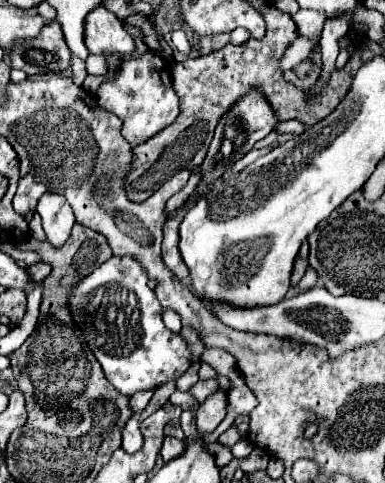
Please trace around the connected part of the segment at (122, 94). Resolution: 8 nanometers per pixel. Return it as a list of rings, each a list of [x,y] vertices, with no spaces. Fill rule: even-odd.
[[[154,51],[124,59],[118,75],[100,85],[96,93],[96,103],[104,111],[110,111],[122,119],[122,135],[126,141],[136,141],[136,145],[154,137],[162,129],[174,123],[180,113],[180,99],[172,87],[170,65]]]

